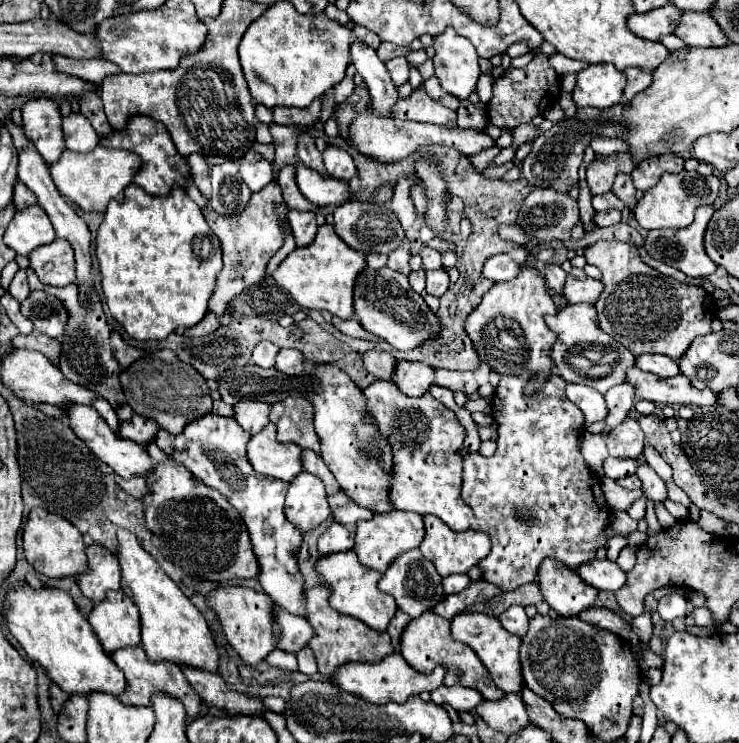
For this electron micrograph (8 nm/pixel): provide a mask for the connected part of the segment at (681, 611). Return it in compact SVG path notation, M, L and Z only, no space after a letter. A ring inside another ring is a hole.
M667 594L659 600L659 608L657 612L661 614L663 620L671 622L677 616L685 616L687 614L687 600L679 594Z

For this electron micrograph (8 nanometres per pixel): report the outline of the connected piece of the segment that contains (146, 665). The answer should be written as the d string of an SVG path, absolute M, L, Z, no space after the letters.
M141 644L117 650L117 652L109 654L109 656L111 656L113 662L117 662L119 670L125 674L125 680L127 680L127 688L119 694L119 700L123 704L127 704L127 706L129 704L133 704L133 706L149 706L151 704L151 700L149 700L151 694L155 694L155 692L167 692L167 694L171 694L171 696L175 696L177 700L183 702L183 706L187 708L187 714L191 718L199 716L199 712L201 712L201 700L199 700L199 696L195 696L195 692L191 692L191 686L187 684L183 672L175 664L171 664L167 660L151 662L147 658L147 654L145 654L145 650L143 650Z

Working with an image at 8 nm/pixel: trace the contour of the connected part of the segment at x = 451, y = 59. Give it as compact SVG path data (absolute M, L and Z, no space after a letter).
M453 28L433 38L435 48L435 76L445 92L459 100L469 98L479 80L479 56L467 38L459 36Z

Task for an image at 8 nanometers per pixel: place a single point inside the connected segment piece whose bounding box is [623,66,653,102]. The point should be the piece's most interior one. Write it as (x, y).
(637, 80)

